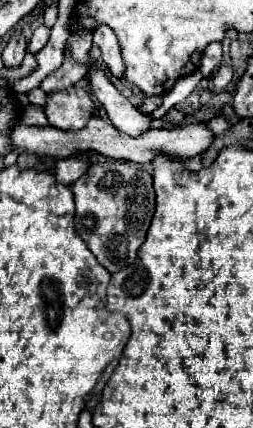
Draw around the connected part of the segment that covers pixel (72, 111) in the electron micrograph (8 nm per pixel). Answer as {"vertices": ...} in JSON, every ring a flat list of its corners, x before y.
{"vertices":[[67,88,63,92,47,94,45,114,49,118,49,124,67,130,67,132,79,132,87,122,91,120,95,112,95,104,83,88]]}

